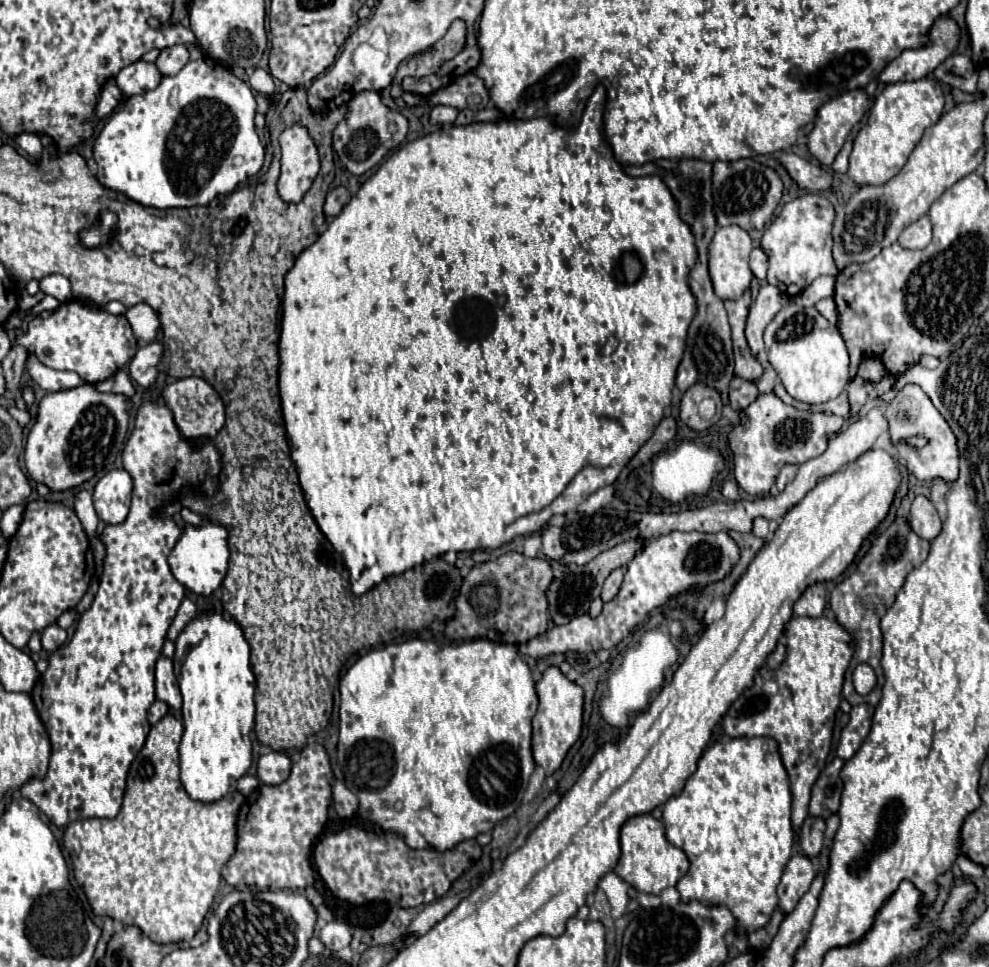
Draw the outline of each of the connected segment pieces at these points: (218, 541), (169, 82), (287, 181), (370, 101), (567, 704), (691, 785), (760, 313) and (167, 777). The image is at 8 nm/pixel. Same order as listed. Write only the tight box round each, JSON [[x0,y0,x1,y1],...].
[[169,522,229,594],[93,58,263,210],[277,124,321,202],[333,92,409,176],[533,668,583,776],[663,738,793,932],[745,284,783,356],[63,714,243,944]]

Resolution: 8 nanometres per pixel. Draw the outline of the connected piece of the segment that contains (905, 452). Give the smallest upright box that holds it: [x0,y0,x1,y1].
[885,384,959,482]

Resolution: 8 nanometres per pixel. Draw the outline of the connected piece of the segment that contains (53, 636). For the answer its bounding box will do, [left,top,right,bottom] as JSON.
[41,624,67,652]

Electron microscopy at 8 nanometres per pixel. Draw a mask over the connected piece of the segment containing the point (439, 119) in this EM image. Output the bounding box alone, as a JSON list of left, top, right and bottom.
[431,104,457,124]

